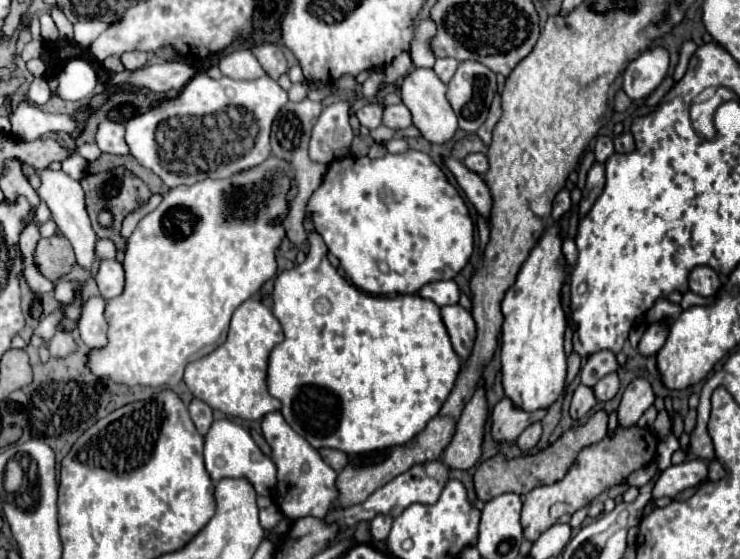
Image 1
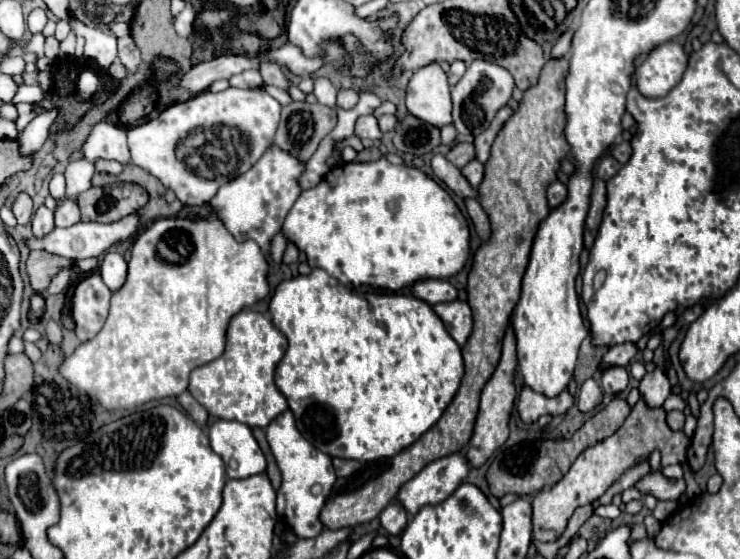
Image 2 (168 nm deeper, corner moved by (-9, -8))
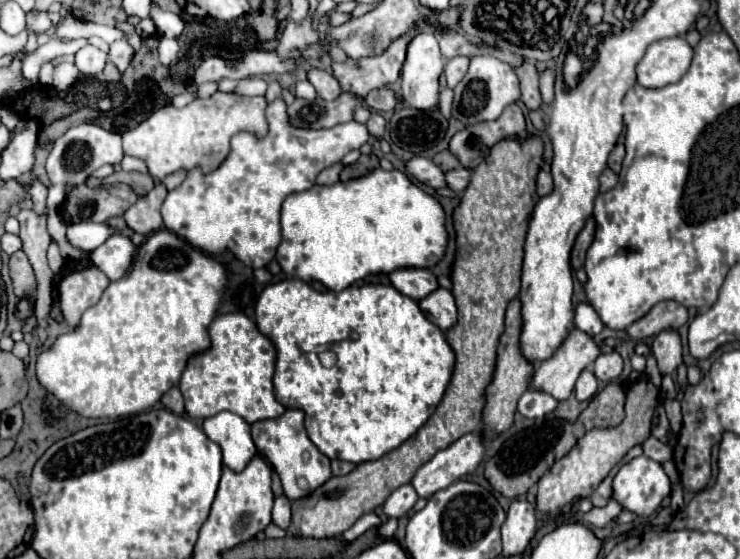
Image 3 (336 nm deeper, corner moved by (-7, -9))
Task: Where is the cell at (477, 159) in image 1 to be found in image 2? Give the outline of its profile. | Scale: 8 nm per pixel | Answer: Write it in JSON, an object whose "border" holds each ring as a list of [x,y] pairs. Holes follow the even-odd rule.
{"border":[[[473,159],[473,161],[469,161],[469,163],[461,169],[461,173],[463,173],[463,177],[469,181],[469,185],[471,185],[473,189],[477,189],[479,183],[481,183],[481,179],[483,179],[483,163],[479,163],[477,159]]]}

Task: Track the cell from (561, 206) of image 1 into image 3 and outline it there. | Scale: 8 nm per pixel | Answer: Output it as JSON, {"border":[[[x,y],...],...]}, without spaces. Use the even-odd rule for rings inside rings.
{"border":[[[541,170],[537,176],[537,194],[539,196],[547,196],[553,192],[553,178],[547,170]]]}

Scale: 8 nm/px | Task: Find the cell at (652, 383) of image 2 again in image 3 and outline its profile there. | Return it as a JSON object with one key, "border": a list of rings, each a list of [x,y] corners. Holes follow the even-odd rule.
{"border":[[[665,330],[653,340],[653,356],[659,366],[659,374],[667,376],[681,364],[681,338],[675,330]]]}

